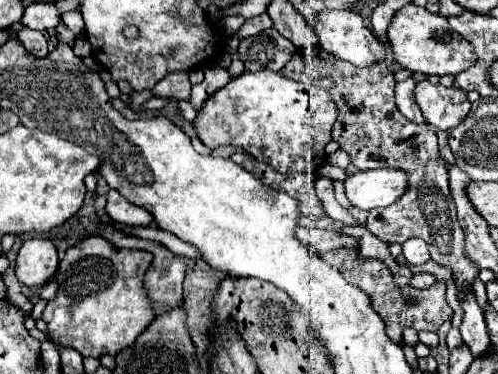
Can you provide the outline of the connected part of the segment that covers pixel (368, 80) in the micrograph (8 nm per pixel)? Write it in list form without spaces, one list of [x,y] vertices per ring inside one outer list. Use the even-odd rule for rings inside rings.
[[[319,46],[309,48],[307,52],[299,50],[283,68],[283,74],[291,80],[297,82],[309,82],[315,86],[321,86],[323,90],[327,90],[339,110],[339,116],[333,124],[333,140],[339,142],[341,150],[345,150],[351,156],[351,164],[357,170],[367,170],[367,168],[399,168],[405,170],[409,176],[409,188],[407,192],[391,206],[381,208],[381,210],[369,210],[367,214],[367,230],[371,234],[375,234],[377,238],[381,238],[387,244],[403,244],[409,238],[423,238],[429,246],[429,254],[431,260],[435,260],[439,266],[445,266],[453,272],[453,280],[457,284],[457,298],[459,302],[465,296],[465,288],[473,288],[473,282],[477,280],[479,268],[475,268],[475,264],[471,264],[471,260],[467,260],[467,256],[463,256],[463,230],[459,226],[457,220],[457,210],[455,204],[451,200],[451,192],[449,192],[449,180],[447,180],[447,164],[441,158],[441,150],[437,144],[437,130],[431,124],[415,124],[411,120],[407,120],[395,104],[395,78],[389,72],[389,68],[383,64],[383,60],[379,64],[375,64],[375,68],[355,68],[353,64],[341,62],[341,60],[333,60],[333,64],[327,64],[327,52]]]

